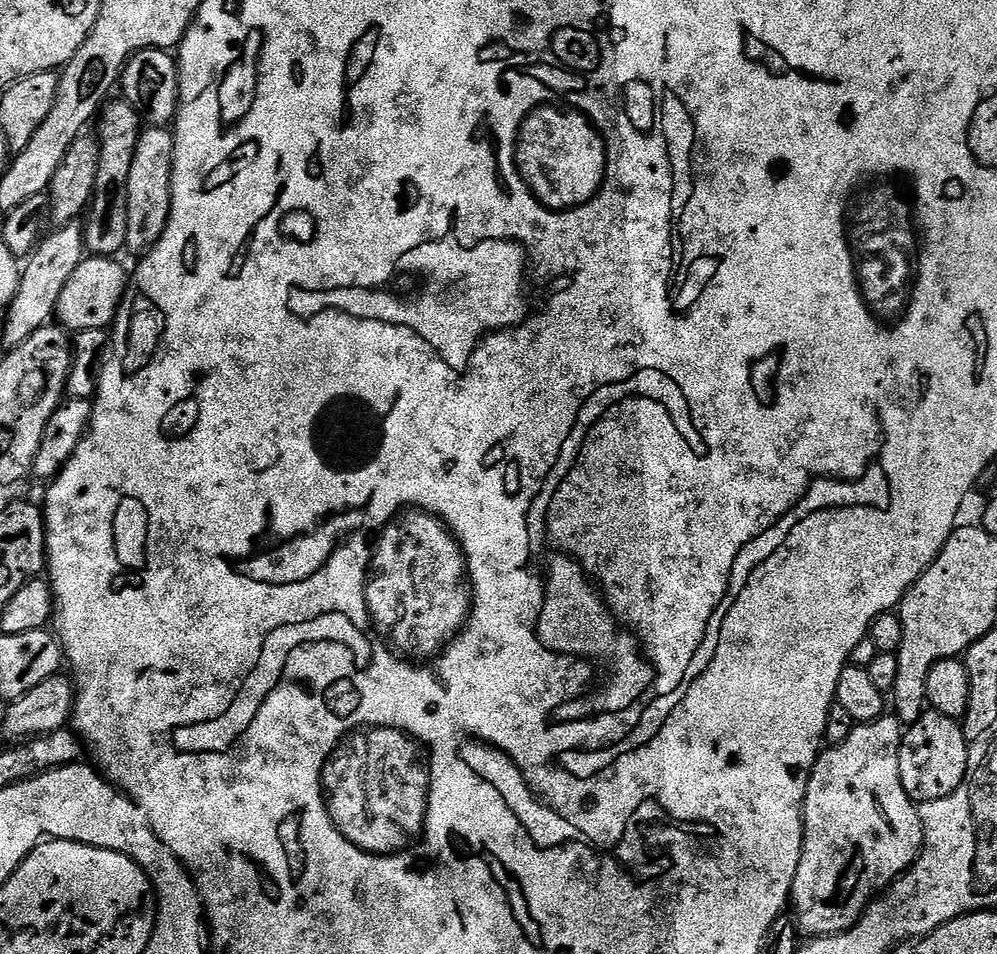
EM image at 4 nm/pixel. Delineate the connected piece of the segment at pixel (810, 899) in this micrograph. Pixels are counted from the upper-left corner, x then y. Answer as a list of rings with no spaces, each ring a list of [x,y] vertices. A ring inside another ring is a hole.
[[[885,714],[872,724],[856,724],[846,742],[825,747],[816,759],[804,799],[804,845],[790,897],[796,927],[805,937],[835,936],[854,927],[873,897],[903,876],[920,855],[924,823],[920,821],[919,807],[902,786],[901,739],[900,721],[895,715]]]

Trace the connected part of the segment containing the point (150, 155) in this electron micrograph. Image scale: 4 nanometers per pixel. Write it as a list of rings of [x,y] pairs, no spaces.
[[[148,126],[141,131],[134,162],[130,164],[130,178],[126,182],[128,233],[126,248],[130,253],[143,254],[162,238],[170,218],[172,205],[172,163],[176,137],[167,127]]]

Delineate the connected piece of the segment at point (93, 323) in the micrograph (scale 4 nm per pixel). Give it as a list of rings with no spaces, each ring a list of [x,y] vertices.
[[[92,254],[80,263],[74,274],[70,274],[70,282],[66,282],[62,298],[58,298],[55,315],[55,319],[69,333],[79,334],[95,328],[107,329],[115,321],[130,283],[129,273],[124,273],[124,268],[118,261],[116,258]]]

